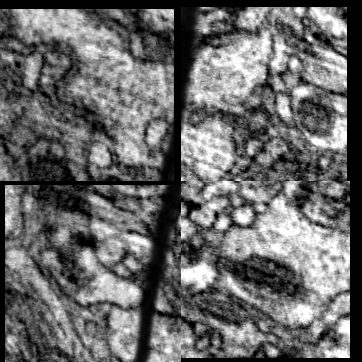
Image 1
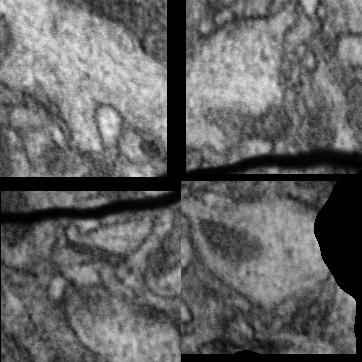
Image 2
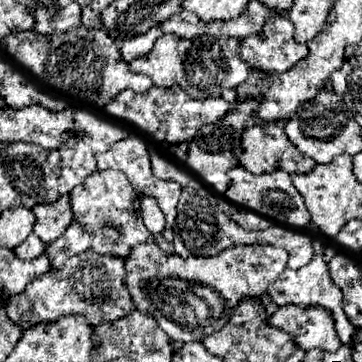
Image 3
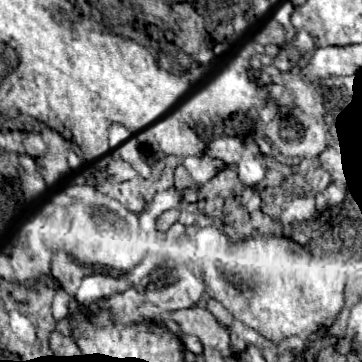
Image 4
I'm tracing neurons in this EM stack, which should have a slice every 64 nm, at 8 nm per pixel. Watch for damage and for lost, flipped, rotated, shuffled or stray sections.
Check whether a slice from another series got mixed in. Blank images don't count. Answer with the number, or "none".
3

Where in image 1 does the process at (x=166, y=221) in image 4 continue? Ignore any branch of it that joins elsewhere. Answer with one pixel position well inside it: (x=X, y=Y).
(x=220, y=187)

